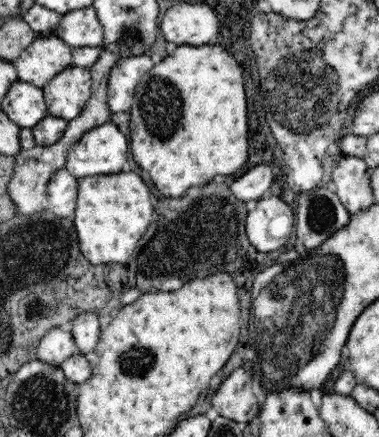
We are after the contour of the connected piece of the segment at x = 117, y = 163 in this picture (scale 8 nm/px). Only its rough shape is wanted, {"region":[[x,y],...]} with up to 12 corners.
{"region":[[109,121],[71,147],[76,178],[123,172],[127,137]]}

